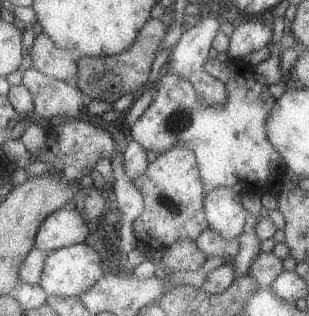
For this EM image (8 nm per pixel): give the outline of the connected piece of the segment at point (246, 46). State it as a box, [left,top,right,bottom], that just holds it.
[228,17,270,61]

